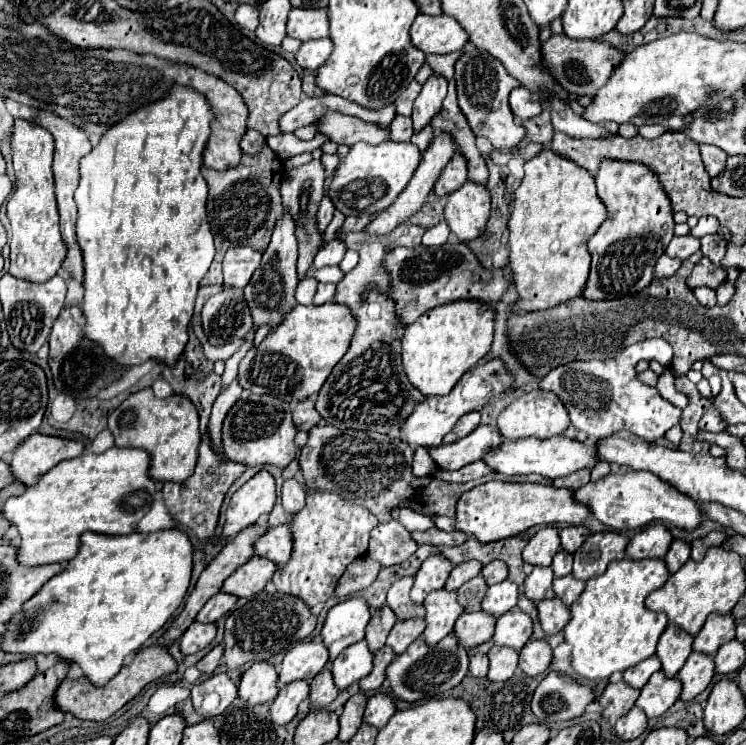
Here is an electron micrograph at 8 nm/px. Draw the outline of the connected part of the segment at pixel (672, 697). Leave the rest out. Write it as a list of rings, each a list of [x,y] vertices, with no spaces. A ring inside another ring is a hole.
[[[655,672],[641,688],[635,706],[639,706],[647,718],[659,718],[675,704],[679,694],[681,682],[677,678],[665,678],[663,672]]]

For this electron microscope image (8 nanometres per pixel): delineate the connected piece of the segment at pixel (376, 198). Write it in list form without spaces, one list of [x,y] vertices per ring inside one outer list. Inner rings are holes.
[[[359,142],[351,146],[351,152],[337,166],[335,180],[329,188],[329,196],[337,210],[345,216],[351,214],[377,214],[385,210],[409,184],[421,160],[421,152],[411,142],[381,142],[377,146]]]

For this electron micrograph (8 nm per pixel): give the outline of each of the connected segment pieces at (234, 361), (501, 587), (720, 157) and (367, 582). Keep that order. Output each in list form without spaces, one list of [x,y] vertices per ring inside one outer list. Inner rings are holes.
[[[249,330],[249,332],[245,334],[245,336],[249,336],[247,342],[245,342],[245,344],[243,344],[243,346],[241,346],[241,348],[239,348],[239,350],[225,362],[225,372],[223,372],[223,376],[221,376],[221,378],[223,378],[223,386],[227,386],[227,384],[235,378],[235,374],[237,374],[237,370],[239,370],[239,360],[241,360],[241,358],[247,354],[247,350],[251,348],[253,334],[255,334],[255,330],[253,330],[253,332]]]
[[[503,580],[499,584],[489,586],[489,590],[487,590],[487,594],[485,594],[483,602],[481,602],[481,608],[485,612],[489,612],[491,616],[499,618],[501,614],[509,612],[517,604],[517,596],[519,596],[517,586],[513,582],[509,582],[509,580]]]
[[[711,144],[701,146],[701,158],[703,158],[703,164],[705,164],[711,178],[715,178],[715,174],[719,174],[723,170],[727,156],[729,154],[725,150],[719,150],[717,146],[711,146]]]
[[[369,556],[357,558],[355,562],[351,562],[351,566],[341,576],[341,580],[335,588],[335,598],[345,598],[353,592],[359,592],[359,590],[371,586],[375,582],[379,570],[381,570],[381,564],[377,564]]]

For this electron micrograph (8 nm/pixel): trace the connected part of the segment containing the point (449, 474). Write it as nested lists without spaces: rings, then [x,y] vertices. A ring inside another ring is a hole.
[[[483,460],[479,462],[471,462],[459,470],[435,470],[433,476],[435,478],[441,478],[441,480],[447,480],[447,482],[469,482],[469,480],[477,480],[477,478],[483,478],[487,474],[493,474],[495,470],[491,470],[491,466],[487,466]]]

